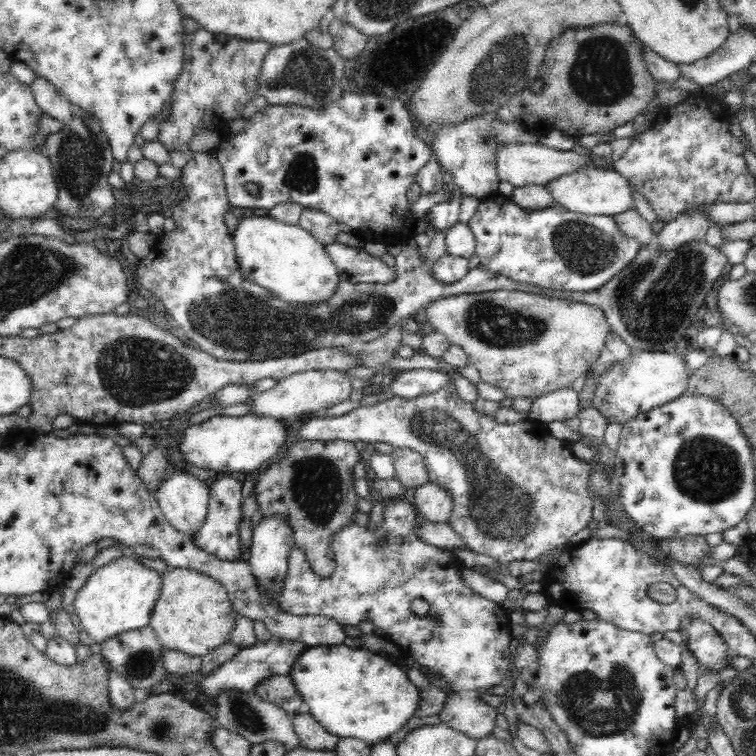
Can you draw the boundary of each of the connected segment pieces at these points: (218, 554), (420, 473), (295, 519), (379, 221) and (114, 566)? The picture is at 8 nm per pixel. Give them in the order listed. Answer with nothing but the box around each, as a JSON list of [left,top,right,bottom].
[[193,478,242,561],[389,447,428,491],[250,441,359,578],[212,93,434,246],[74,556,161,643]]

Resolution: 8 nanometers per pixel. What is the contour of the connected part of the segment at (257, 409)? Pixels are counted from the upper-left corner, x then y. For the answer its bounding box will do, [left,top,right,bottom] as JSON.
[246,370,352,420]

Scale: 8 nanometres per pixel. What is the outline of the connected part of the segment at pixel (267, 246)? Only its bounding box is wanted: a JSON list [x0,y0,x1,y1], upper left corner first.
[232,216,339,304]

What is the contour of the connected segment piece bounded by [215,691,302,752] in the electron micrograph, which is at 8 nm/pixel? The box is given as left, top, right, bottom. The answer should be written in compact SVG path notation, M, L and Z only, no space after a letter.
M253 691L246 694L228 692L216 698L217 722L220 727L240 733L250 746L266 741L276 741L284 745L286 752L302 748L301 740L293 727L292 716L274 704L261 700Z

